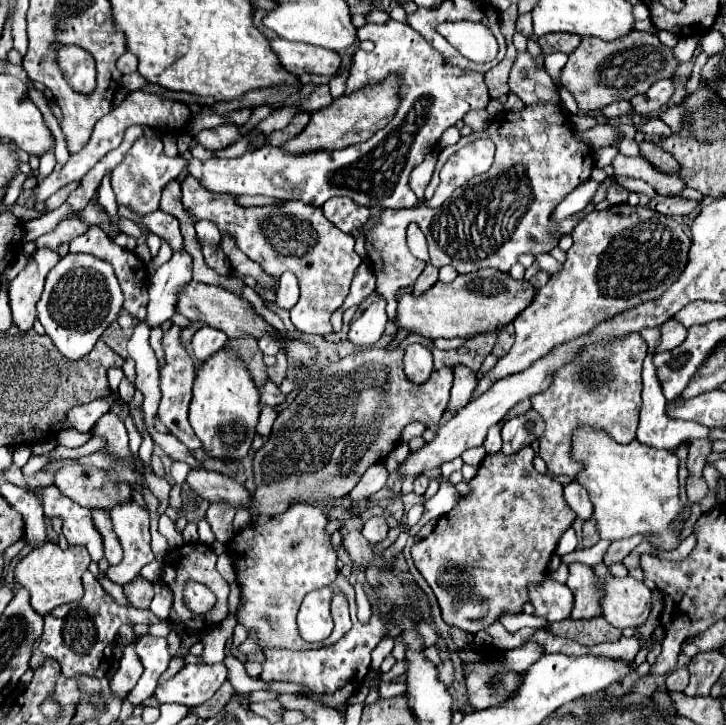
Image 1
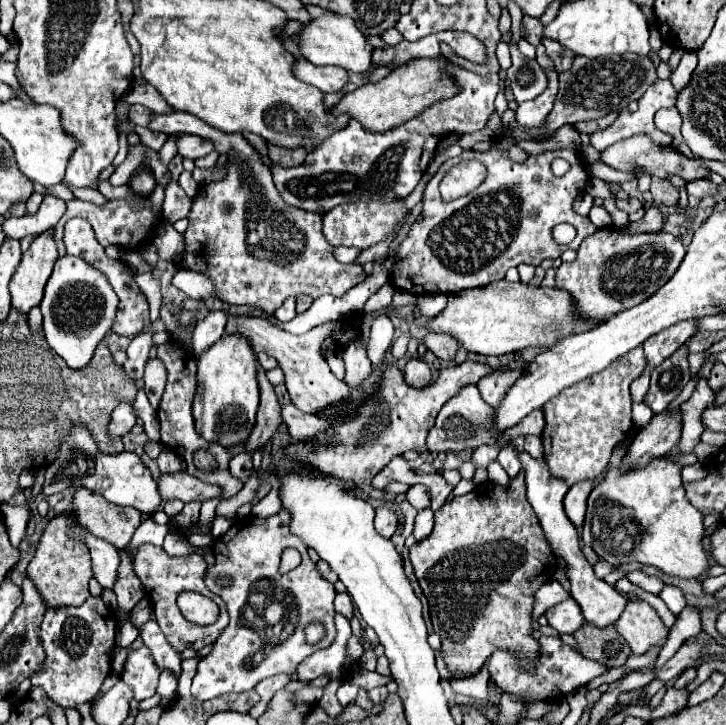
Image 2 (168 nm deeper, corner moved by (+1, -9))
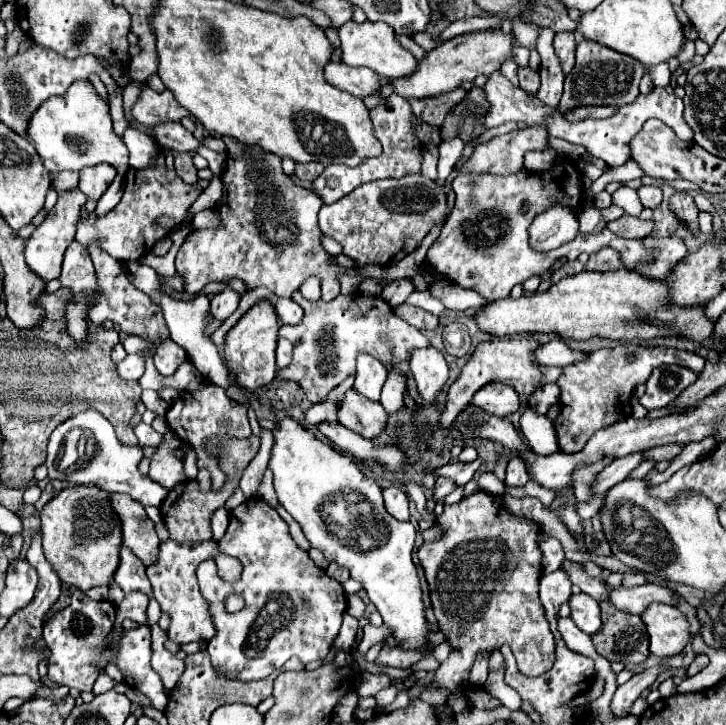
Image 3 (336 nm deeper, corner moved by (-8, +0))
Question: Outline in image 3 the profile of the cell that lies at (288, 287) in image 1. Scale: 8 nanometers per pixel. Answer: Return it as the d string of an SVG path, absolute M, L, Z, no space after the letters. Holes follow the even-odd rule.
M276 299L276 303L274 303L274 307L276 307L276 313L278 313L278 317L280 317L280 321L282 323L288 323L288 325L296 325L296 323L300 323L300 319L302 319L302 315L304 315L304 311L302 311L302 307L298 305L298 303L294 303L294 299Z

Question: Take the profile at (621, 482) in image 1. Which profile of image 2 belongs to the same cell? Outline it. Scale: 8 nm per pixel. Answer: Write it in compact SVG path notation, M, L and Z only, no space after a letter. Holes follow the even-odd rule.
M667 456L653 460L647 468L635 472L617 472L619 468L613 468L603 484L599 484L589 496L587 516L581 532L583 544L591 546L601 560L613 566L639 562L643 566L655 566L667 576L677 576L683 580L699 580L703 574L707 574L709 554L701 544L705 536L703 514L685 496L681 468L681 464L667 460Z

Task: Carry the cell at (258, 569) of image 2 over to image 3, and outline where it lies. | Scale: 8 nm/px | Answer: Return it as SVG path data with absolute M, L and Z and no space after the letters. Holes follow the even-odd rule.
M252 497L244 501L230 513L230 525L226 535L218 541L218 551L230 557L240 559L244 565L242 579L234 585L224 583L216 573L214 559L208 559L198 565L198 583L204 599L210 603L212 619L216 623L216 637L208 641L206 649L210 653L212 667L218 675L226 675L226 679L240 681L256 681L278 671L290 657L298 657L302 663L324 659L330 651L332 639L340 631L342 613L346 611L346 595L338 581L326 575L310 557L308 551L302 551L288 533L286 521L272 509L264 499ZM230 593L238 593L244 597L246 605L238 613L224 611L224 599Z

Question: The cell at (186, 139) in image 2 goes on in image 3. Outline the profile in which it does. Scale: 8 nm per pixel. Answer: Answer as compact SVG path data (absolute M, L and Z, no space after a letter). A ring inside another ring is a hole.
M162 123L154 127L154 137L162 147L170 147L178 153L194 153L202 145L202 141L198 141L180 123Z

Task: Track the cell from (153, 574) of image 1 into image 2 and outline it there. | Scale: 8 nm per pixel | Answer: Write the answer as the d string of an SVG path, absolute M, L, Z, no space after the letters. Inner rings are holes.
M119 550L119 552L123 556L123 564L119 566L119 580L113 588L113 592L117 594L119 612L129 612L143 598L145 592L143 592L141 580L133 572L133 564L131 564L127 552L125 550Z

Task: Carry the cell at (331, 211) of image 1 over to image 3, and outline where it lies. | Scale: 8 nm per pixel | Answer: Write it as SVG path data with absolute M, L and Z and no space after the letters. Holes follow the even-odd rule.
M406 175L402 179L380 179L370 181L346 195L344 199L324 205L318 213L318 225L324 235L336 239L344 247L344 255L358 261L358 267L364 263L378 263L378 265L390 265L398 263L402 257L412 253L426 233L432 229L434 223L438 223L446 215L446 195L442 187L436 187L434 181L426 179L424 175Z

